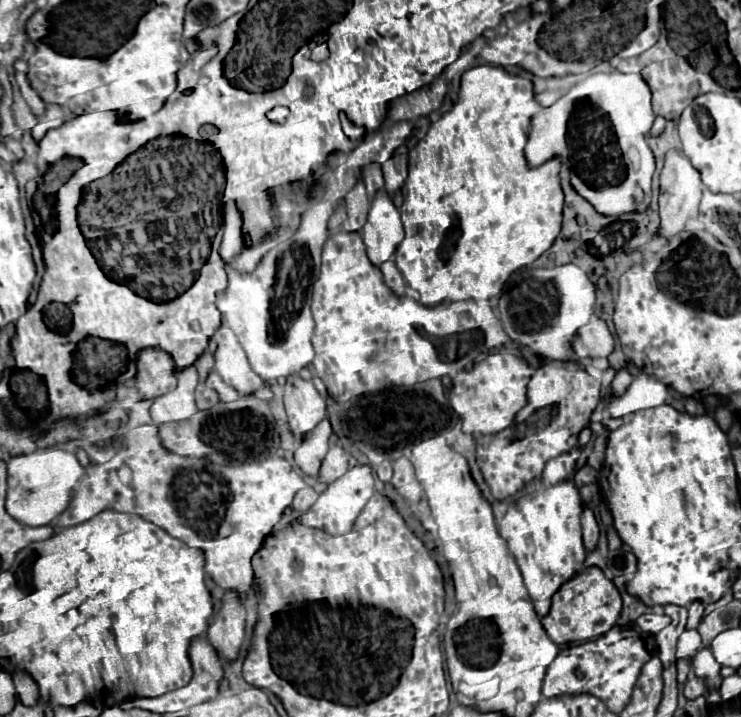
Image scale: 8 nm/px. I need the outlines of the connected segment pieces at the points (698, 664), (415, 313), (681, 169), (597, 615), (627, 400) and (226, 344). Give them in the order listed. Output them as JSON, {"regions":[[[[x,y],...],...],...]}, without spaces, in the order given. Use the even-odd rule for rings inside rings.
{"regions":[[[[700,648],[696,652],[696,656],[692,658],[692,668],[694,668],[694,674],[700,676],[708,688],[720,688],[720,664],[714,660],[710,648]]],[[[338,230],[328,236],[322,250],[322,272],[312,286],[312,316],[316,322],[312,336],[316,356],[312,366],[316,376],[326,384],[328,394],[338,404],[368,392],[380,392],[394,386],[412,386],[430,378],[456,376],[456,372],[466,368],[478,354],[498,348],[520,348],[502,330],[502,324],[486,300],[462,300],[430,308],[410,296],[396,296],[384,284],[380,268],[368,260],[360,232]]],[[[678,150],[668,152],[664,168],[660,172],[660,228],[656,232],[658,238],[670,238],[684,230],[690,218],[698,216],[698,204],[702,198],[702,180],[698,170],[686,160]]],[[[590,566],[560,586],[560,590],[552,596],[552,608],[542,618],[542,624],[556,644],[594,640],[616,624],[620,608],[622,598],[614,582],[606,578],[598,566]]],[[[640,374],[634,378],[630,388],[622,396],[610,396],[606,410],[614,418],[624,418],[632,412],[660,406],[666,402],[666,398],[668,398],[666,384],[660,384],[656,378],[648,374]]],[[[220,326],[212,338],[218,344],[214,352],[214,368],[220,378],[240,394],[260,390],[264,386],[264,380],[250,368],[236,334],[228,326]]]]}

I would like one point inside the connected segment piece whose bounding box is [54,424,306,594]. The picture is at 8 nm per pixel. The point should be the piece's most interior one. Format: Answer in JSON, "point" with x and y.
{"point":[226,512]}

